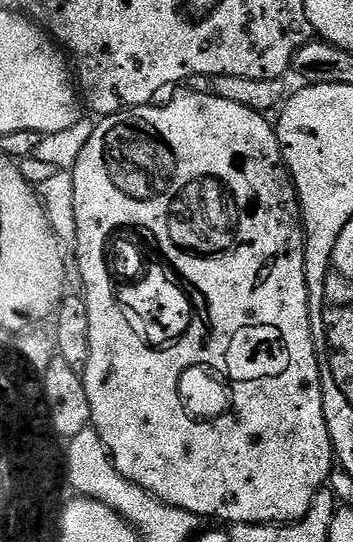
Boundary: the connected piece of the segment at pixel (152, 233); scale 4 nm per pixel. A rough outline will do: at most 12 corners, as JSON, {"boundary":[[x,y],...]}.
{"boundary":[[181,93],[71,170],[91,425],[233,525],[335,468],[263,113]]}

